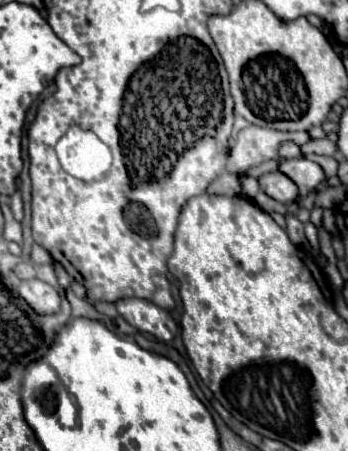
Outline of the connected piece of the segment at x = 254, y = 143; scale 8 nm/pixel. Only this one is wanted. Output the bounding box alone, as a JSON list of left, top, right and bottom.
[226,126,310,174]

